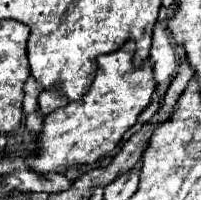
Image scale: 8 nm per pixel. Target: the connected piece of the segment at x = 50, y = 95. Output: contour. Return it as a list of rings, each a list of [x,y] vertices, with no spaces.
[[[42,91],[40,93],[40,111],[44,115],[56,111],[57,108],[64,107],[67,103],[68,100],[58,91]]]

